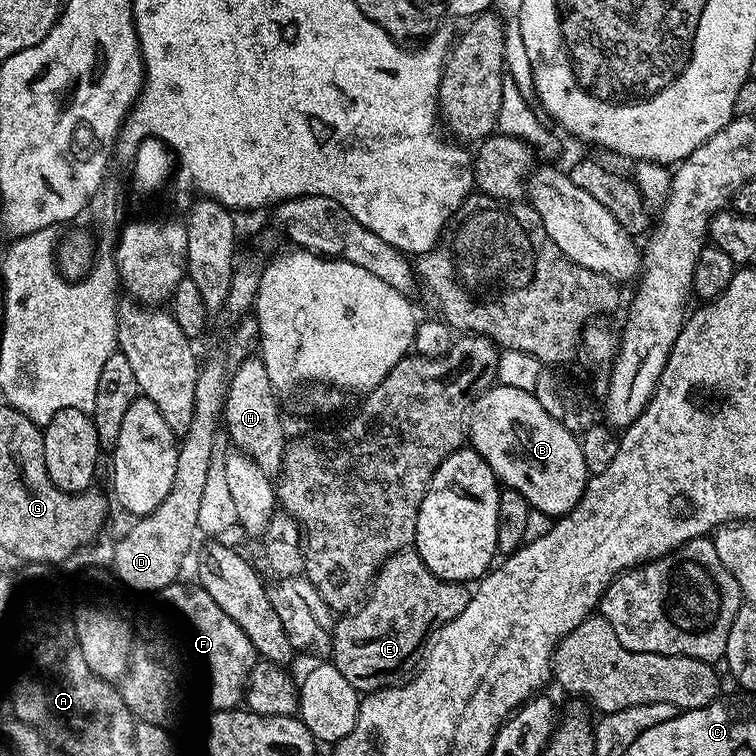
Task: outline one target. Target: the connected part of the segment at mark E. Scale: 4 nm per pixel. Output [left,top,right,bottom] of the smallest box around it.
[330,550,470,694]

